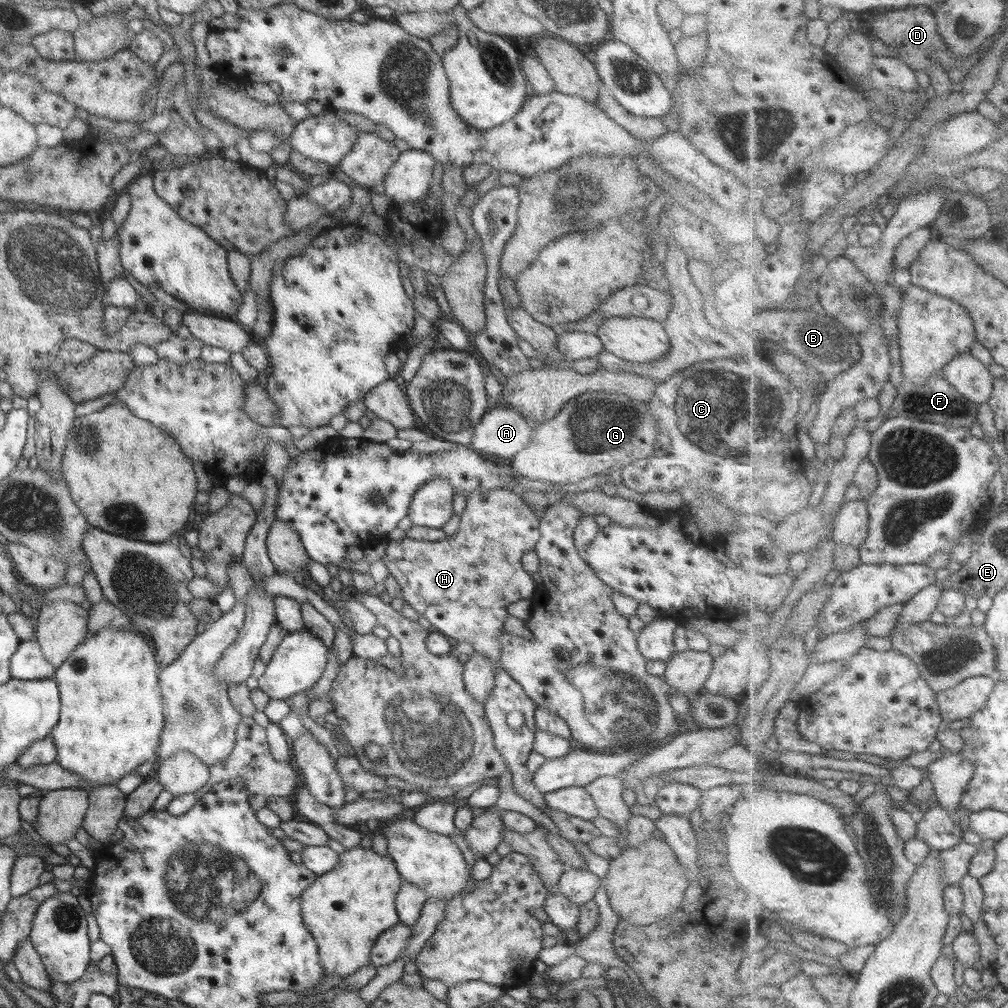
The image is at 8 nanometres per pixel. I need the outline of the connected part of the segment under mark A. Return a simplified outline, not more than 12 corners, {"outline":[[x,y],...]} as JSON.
{"outline":[[491,406],[469,446],[511,460],[530,444],[518,411]]}

